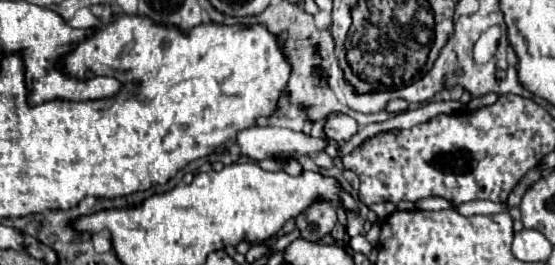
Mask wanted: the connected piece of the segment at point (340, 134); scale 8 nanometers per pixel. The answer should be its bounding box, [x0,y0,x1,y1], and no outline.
[325,113,357,141]

